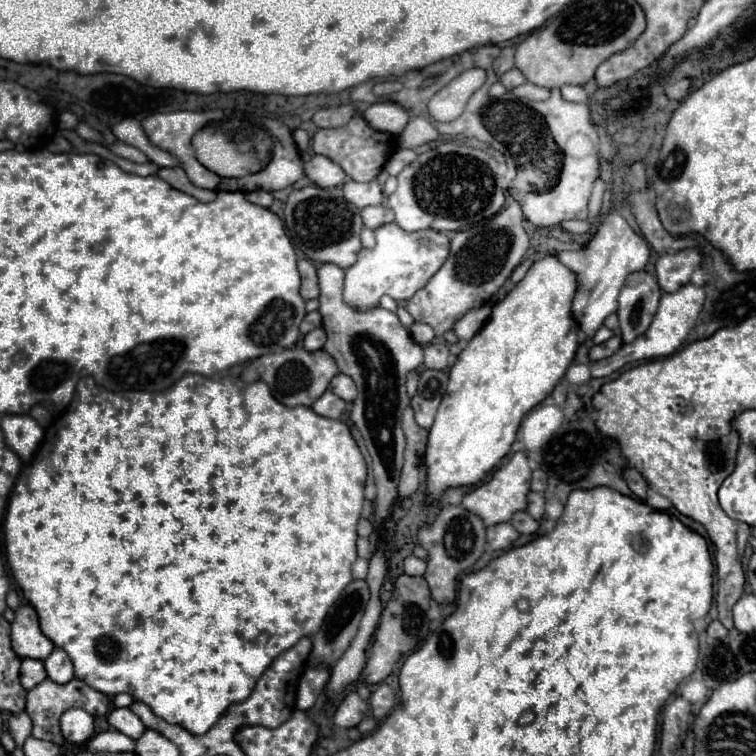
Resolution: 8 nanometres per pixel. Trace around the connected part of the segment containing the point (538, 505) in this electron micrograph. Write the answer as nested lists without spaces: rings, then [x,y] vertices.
[[[531,492],[531,494],[527,496],[527,500],[529,500],[527,512],[529,512],[535,520],[541,520],[541,516],[543,516],[543,512],[545,512],[545,496],[543,496],[541,492]]]

